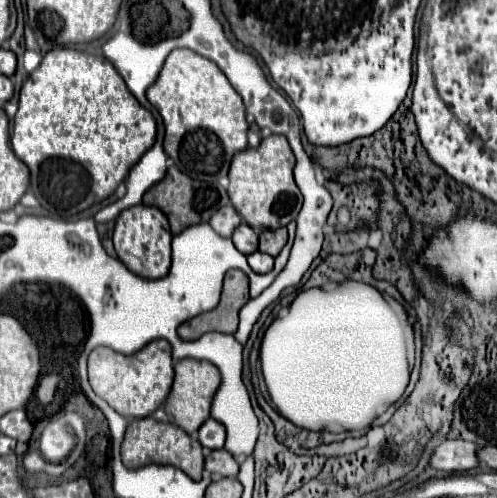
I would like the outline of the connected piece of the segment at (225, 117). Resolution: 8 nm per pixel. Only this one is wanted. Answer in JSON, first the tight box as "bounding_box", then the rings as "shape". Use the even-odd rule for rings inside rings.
{"bounding_box":[147,50,249,182],"shape":[[[173,50],[167,56],[155,84],[147,90],[147,100],[159,110],[163,118],[163,124],[165,124],[163,148],[183,174],[203,182],[219,182],[221,178],[227,176],[233,154],[237,154],[239,150],[245,150],[247,146],[249,126],[245,122],[243,100],[227,82],[225,74],[211,60],[203,58],[201,54],[195,54],[193,50]]]}

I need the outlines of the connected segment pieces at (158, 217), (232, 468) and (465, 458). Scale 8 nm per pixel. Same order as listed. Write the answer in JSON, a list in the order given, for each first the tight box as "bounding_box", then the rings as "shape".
[{"bounding_box":[113,204,171,278],"shape":[[[137,204],[123,210],[117,218],[113,244],[119,260],[137,276],[141,278],[163,278],[171,266],[171,230],[167,216],[155,208]]]},{"bounding_box":[205,450,239,476],"shape":[[[211,450],[205,456],[205,470],[221,474],[221,476],[237,476],[239,472],[239,464],[235,462],[235,458],[225,450]]]},{"bounding_box":[429,440,479,472],"shape":[[[445,440],[439,446],[435,446],[429,466],[435,470],[445,470],[445,472],[463,472],[475,468],[479,462],[475,458],[477,446],[473,442],[465,440]]]}]

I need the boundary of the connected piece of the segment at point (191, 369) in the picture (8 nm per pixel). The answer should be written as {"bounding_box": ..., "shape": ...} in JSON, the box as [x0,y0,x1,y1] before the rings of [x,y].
{"bounding_box":[163,358,221,436],"shape":[[[183,358],[175,364],[175,380],[171,386],[171,392],[163,404],[163,410],[167,412],[167,418],[171,424],[183,428],[189,436],[197,434],[199,426],[209,418],[211,398],[221,382],[219,370],[211,362],[201,362],[195,358]]]}

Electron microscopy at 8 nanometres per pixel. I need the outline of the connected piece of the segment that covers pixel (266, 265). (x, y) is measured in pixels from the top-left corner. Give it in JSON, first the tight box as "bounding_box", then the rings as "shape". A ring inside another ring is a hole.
{"bounding_box":[247,250,273,274],"shape":[[[259,250],[253,252],[253,254],[249,254],[247,260],[249,260],[249,266],[253,268],[253,272],[259,272],[259,274],[269,272],[273,268],[273,258],[269,254],[259,252]]]}

